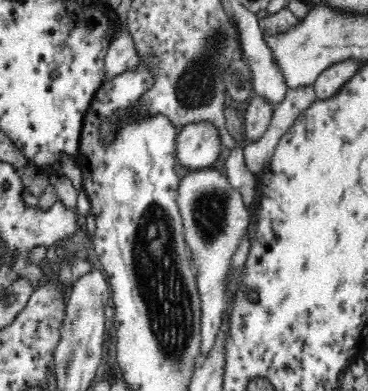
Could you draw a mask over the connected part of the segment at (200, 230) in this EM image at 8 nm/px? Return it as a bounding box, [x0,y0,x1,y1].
[176,168,251,359]

